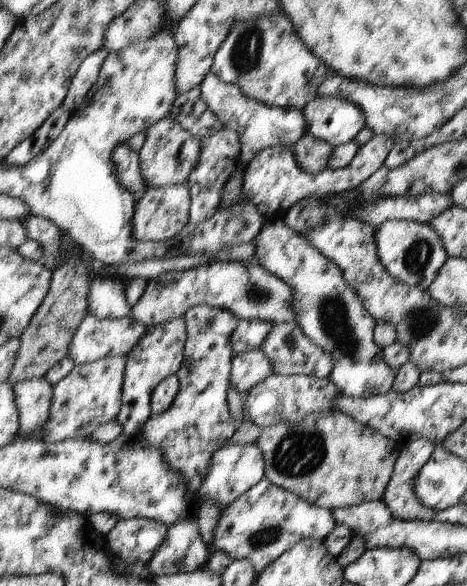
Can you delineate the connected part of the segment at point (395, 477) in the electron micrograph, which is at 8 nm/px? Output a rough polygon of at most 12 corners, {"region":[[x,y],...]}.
{"region":[[425,438],[403,444],[381,500],[398,520],[433,520],[414,492],[434,450]]}

